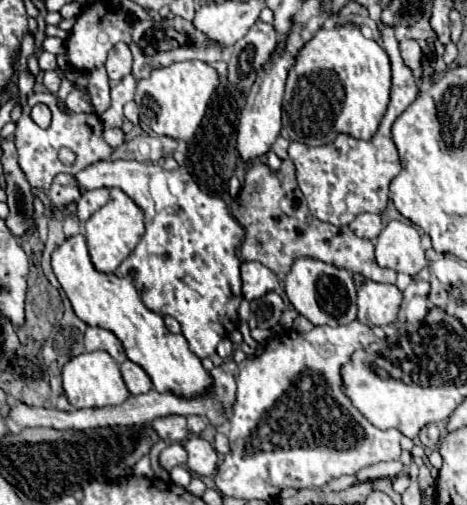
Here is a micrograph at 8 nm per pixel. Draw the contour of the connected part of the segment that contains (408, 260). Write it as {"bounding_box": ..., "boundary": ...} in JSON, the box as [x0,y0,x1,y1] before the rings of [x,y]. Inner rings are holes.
{"bounding_box":[375,220,425,276],"boundary":[[[391,220],[381,230],[375,244],[375,256],[379,266],[411,276],[425,266],[425,252],[417,230],[399,220]]]}

